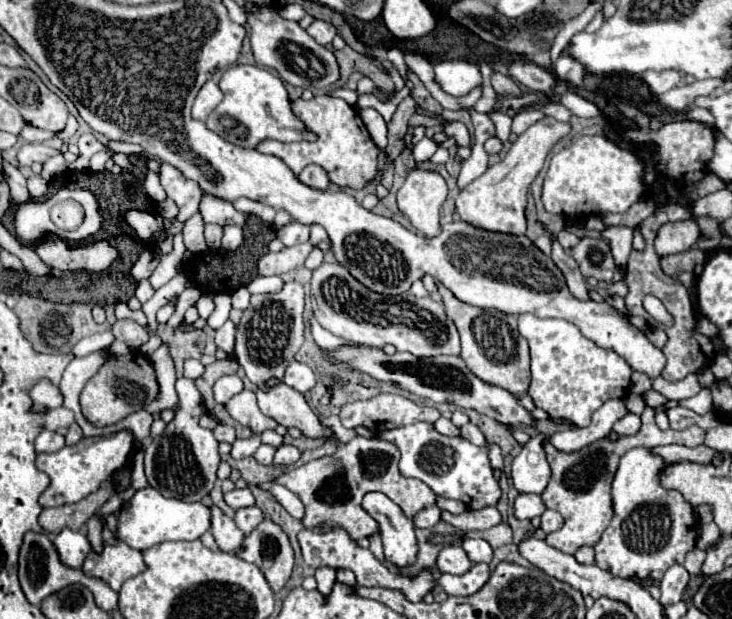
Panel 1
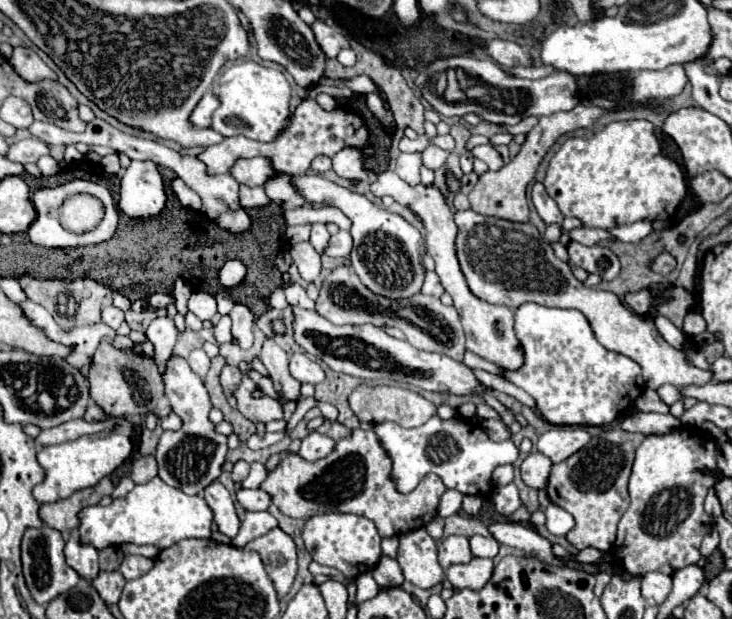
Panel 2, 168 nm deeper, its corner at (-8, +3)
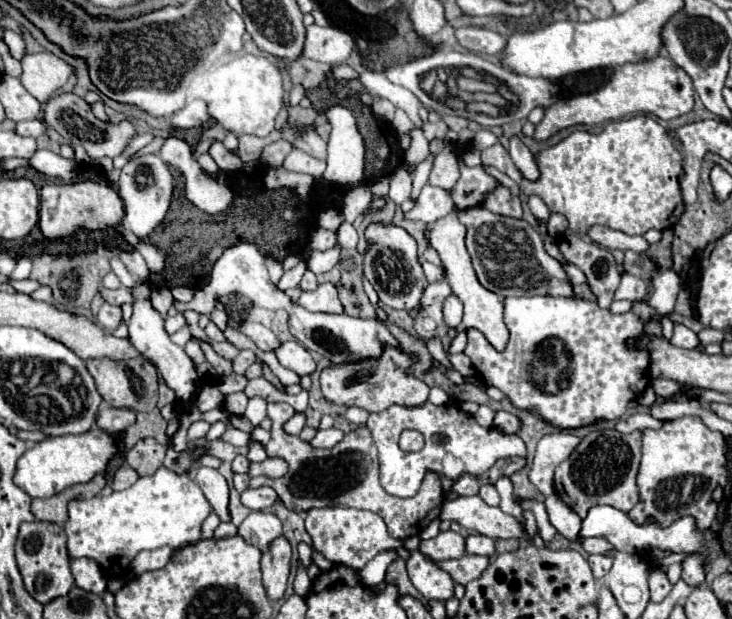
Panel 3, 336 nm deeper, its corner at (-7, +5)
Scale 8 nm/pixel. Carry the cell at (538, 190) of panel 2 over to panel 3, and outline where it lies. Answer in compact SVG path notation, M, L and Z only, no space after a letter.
M510 138L510 156L512 156L516 168L524 174L524 178L528 178L532 182L536 182L536 178L540 178L536 160L530 154L530 150L520 142L520 138Z

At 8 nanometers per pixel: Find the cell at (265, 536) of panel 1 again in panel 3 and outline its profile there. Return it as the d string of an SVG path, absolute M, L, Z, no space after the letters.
M284 536L276 538L276 542L272 542L266 552L262 552L262 580L270 600L280 600L284 596L290 576L290 562L292 548Z

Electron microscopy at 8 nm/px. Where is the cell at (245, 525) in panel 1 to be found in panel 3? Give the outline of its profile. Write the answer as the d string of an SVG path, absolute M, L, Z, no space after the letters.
M250 512L238 526L238 534L252 546L266 550L268 544L282 534L282 524L272 512Z

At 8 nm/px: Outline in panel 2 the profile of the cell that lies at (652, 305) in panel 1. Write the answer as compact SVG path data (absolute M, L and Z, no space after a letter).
M689 312L687 316L685 316L685 322L683 322L683 326L681 326L681 330L687 334L687 336L697 336L697 334L701 334L703 330L705 330L705 320L701 320L701 314L699 312Z

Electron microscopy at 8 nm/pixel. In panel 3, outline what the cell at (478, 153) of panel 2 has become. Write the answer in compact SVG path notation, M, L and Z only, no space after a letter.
M632 116L610 122L600 134L584 130L572 132L560 144L542 150L536 158L540 178L528 182L514 166L502 144L482 150L482 164L496 166L508 174L524 194L538 194L550 212L568 218L570 230L586 234L594 224L604 224L624 234L644 234L650 228L672 228L682 212L684 200L680 192L682 156L674 148L666 130L652 116Z

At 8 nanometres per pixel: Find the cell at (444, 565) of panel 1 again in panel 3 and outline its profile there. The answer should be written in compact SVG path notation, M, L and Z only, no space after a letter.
M448 530L448 532L440 532L432 540L420 542L420 552L432 558L434 562L442 562L450 558L462 558L466 554L466 548L464 548L464 538Z

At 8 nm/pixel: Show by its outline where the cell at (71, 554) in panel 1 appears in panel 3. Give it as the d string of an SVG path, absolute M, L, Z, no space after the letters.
M74 558L70 566L72 566L72 576L78 588L94 592L94 594L102 594L106 590L106 576L100 570L100 566L92 562L92 558Z

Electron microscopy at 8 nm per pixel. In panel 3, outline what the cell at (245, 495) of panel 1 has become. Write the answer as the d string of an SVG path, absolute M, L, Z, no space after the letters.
M262 486L262 488L256 488L256 490L246 488L242 492L242 504L250 510L266 510L276 502L276 498L278 498L276 492L268 486Z

